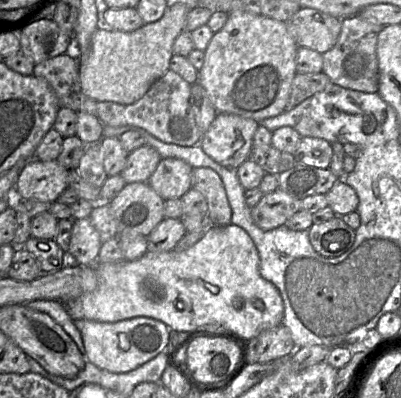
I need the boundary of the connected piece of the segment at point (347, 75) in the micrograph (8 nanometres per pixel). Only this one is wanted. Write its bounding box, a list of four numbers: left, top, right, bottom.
[323,16,384,93]

